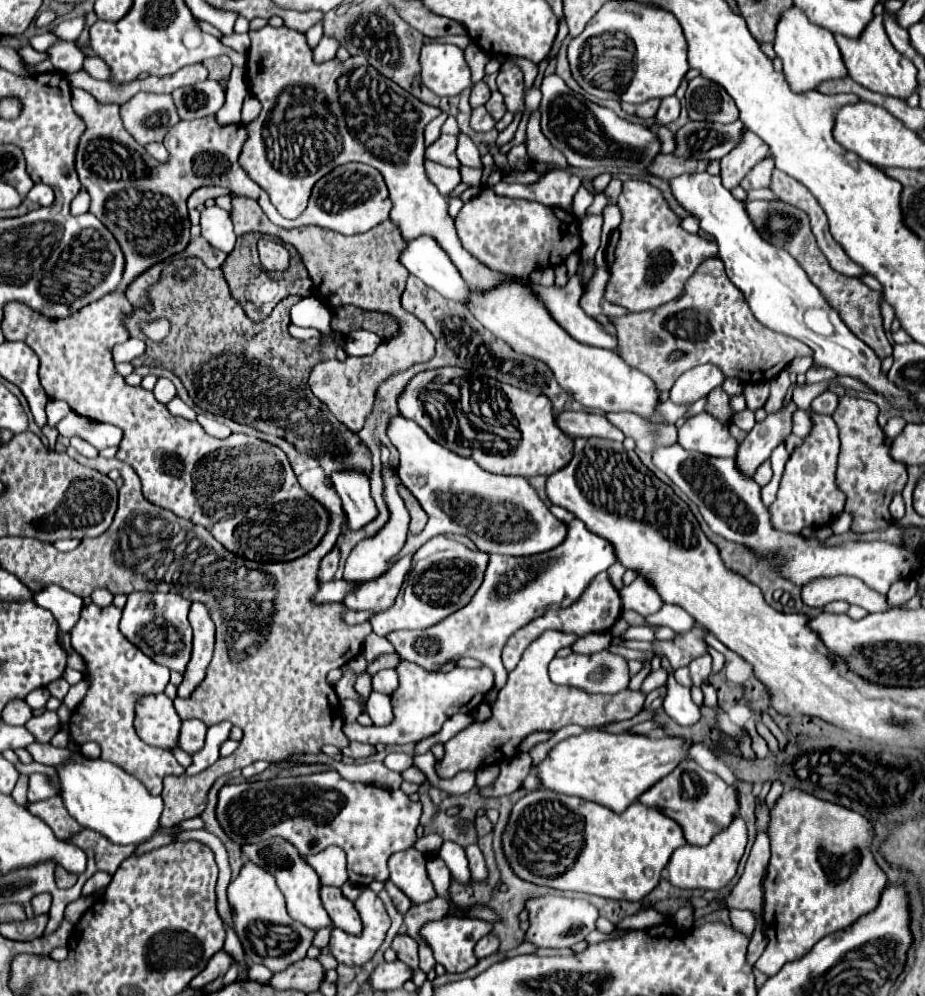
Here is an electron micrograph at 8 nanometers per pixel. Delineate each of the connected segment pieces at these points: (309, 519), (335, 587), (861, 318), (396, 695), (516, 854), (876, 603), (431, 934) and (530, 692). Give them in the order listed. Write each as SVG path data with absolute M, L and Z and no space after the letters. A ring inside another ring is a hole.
M107 293L99 301L79 309L75 315L65 319L45 319L41 313L29 311L29 307L13 301L9 307L5 307L1 329L7 341L23 341L37 353L41 361L39 379L51 399L67 401L77 415L99 423L113 423L123 429L123 441L117 459L135 469L143 485L143 495L151 503L157 503L159 507L173 511L177 517L205 527L227 551L243 559L261 563L291 561L311 551L327 531L327 511L305 491L301 491L301 487L297 491L297 477L293 475L293 469L281 449L243 433L233 433L227 439L215 439L207 435L197 421L171 415L169 409L159 403L151 391L145 391L143 387L127 387L123 377L117 375L111 349L115 343L129 339L129 331L123 319L131 311L133 307L125 295L119 293ZM281 503L283 511L265 511L277 509Z
M331 581L331 583L323 583L323 587L317 591L317 601L343 601L345 591L349 591L349 587L357 587L357 583L363 581Z
M781 199L749 201L745 205L745 209L749 211L753 225L757 227L759 235L765 237L765 241L773 243L775 247L785 249L789 255L793 255L793 259L797 259L797 263L807 271L809 279L819 287L819 291L825 295L825 299L829 299L831 307L841 315L843 323L853 331L853 335L857 335L865 345L869 345L879 359L891 355L891 343L885 335L881 307L879 307L879 299L883 299L883 295L879 295L879 291L869 289L859 279L837 273L829 265L829 261L825 259L825 255L819 251L819 247L815 243L815 237L811 233L811 225L809 225L809 217L805 215L805 211L785 203Z
M405 659L399 661L395 667L399 677L399 687L391 695L393 705L393 723L377 729L377 743L385 745L405 745L405 743L417 743L441 729L441 725L455 713L463 711L471 701L473 707L483 701L483 695L493 687L493 673L487 667L481 669L465 669L457 667L453 671L427 671L423 667L417 667L415 663L409 663Z
M537 789L519 799L513 805L503 833L505 855L521 879L561 891L579 891L617 901L641 901L647 897L657 887L661 871L669 863L673 851L681 845L685 845L681 827L661 811L655 811L655 807L645 807L637 801L617 815L599 803L561 795L549 789Z
M837 575L833 579L813 579L813 583L807 583L803 587L801 597L809 607L823 607L829 601L841 599L851 605L859 605L869 613L895 609L893 605L889 605L887 595L877 595L877 591L865 587L865 583L861 583L859 579L845 575Z
M447 915L435 923L427 923L421 935L431 945L437 963L445 965L449 973L463 973L477 963L473 947L489 931L491 925L487 921Z
M546 631L535 639L523 653L519 665L509 671L507 685L499 691L497 699L491 704L492 715L487 721L475 721L453 739L445 743L445 755L435 765L439 779L451 779L459 771L477 771L485 765L497 765L501 759L511 759L521 751L521 743L527 735L537 731L557 731L569 723L581 727L595 727L609 721L623 721L635 717L645 703L643 691L619 691L617 695L589 695L587 691L577 691L577 687L555 685L548 675L548 664L556 652L570 647L577 636L561 631Z

